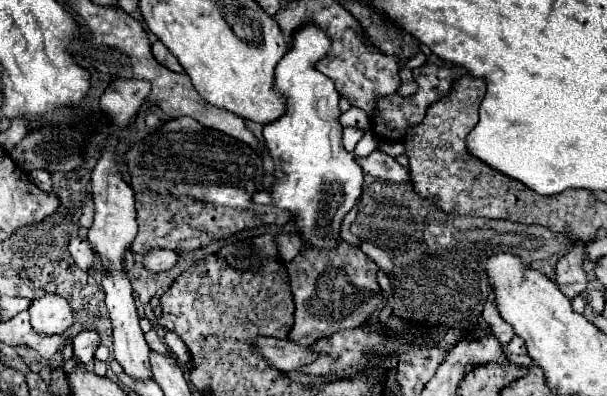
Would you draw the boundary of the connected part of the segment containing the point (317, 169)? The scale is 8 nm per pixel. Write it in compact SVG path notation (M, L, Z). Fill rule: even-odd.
M316 23L298 27L290 51L278 61L274 89L284 97L286 113L264 127L264 141L276 163L272 195L254 195L256 203L290 209L308 245L332 249L340 241L340 221L362 193L362 169L342 145L338 91L334 81L316 69L316 63L332 49L328 33Z

